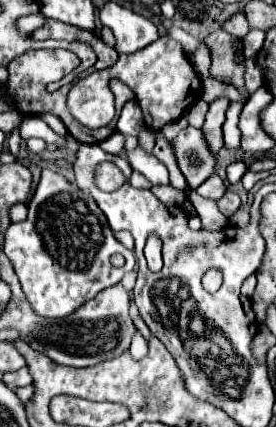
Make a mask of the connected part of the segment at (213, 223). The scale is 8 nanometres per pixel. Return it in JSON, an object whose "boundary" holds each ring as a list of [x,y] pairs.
{"boundary":[[[195,190],[188,193],[199,219],[201,219],[202,229],[205,231],[217,231],[224,229],[228,225],[228,219],[219,211],[214,200],[206,199],[198,195]]]}

